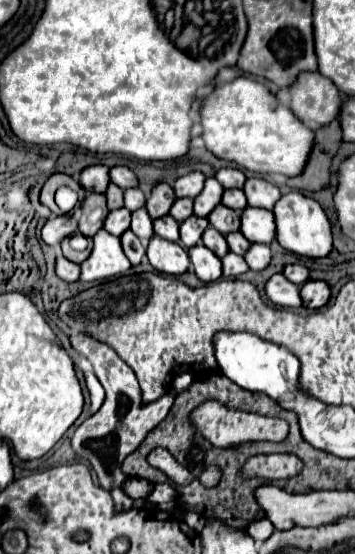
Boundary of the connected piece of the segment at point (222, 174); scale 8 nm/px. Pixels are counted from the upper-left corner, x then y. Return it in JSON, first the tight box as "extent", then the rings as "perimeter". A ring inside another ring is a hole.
{"extent":[216,168,246,188],"perimeter":[[[220,168],[216,172],[216,180],[224,186],[224,188],[242,188],[246,182],[246,174],[238,168]]]}

